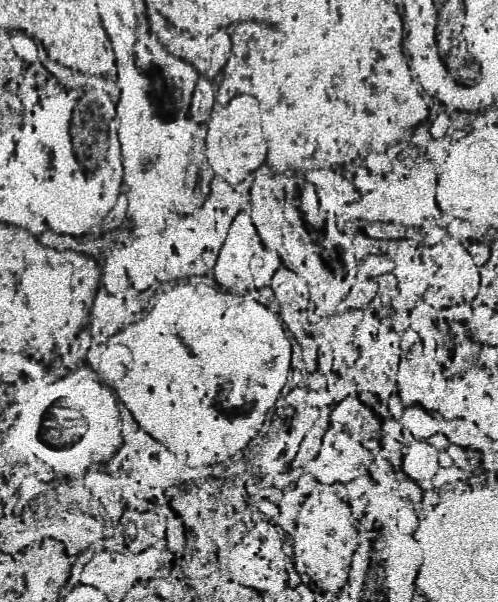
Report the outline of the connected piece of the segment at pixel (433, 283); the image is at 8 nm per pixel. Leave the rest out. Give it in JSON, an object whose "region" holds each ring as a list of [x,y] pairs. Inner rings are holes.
{"region":[[[448,236],[446,240],[432,244],[428,250],[422,252],[422,268],[424,268],[424,294],[422,300],[434,304],[434,306],[448,306],[448,304],[458,304],[462,300],[472,300],[478,292],[478,266],[476,262],[468,256],[468,250],[464,244]]]}

